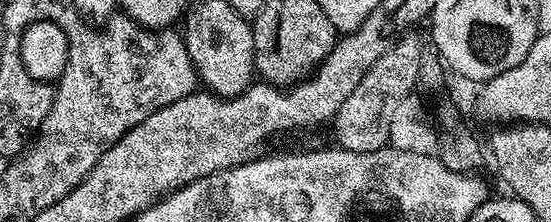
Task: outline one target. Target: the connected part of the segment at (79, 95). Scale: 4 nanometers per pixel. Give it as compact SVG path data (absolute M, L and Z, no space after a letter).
M123 18L115 19L107 24L109 27L102 33L95 26L90 31L84 31L84 27L64 28L68 35L68 60L63 74L56 81L54 101L50 113L44 118L40 141L35 140L24 151L28 163L36 163L36 171L40 171L48 181L48 206L73 191L98 163L102 153L127 131L152 116L158 108L164 108L197 90L199 75L179 30L164 29L157 33L153 28L141 27Z

